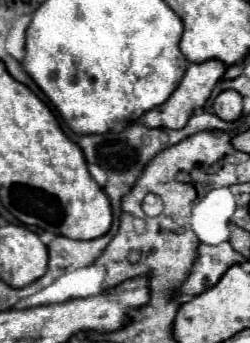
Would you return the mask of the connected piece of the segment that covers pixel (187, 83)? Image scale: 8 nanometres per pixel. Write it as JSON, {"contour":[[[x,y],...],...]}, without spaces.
{"contour":[[[206,60],[206,62],[194,62],[190,64],[190,68],[186,70],[182,82],[178,84],[178,88],[172,92],[172,96],[160,104],[158,108],[152,108],[150,112],[146,112],[142,116],[142,122],[150,128],[170,128],[170,130],[178,130],[178,128],[184,128],[188,118],[194,114],[196,108],[202,108],[206,104],[206,100],[210,98],[212,94],[212,88],[216,86],[216,82],[224,76],[226,72],[226,64],[222,60]]]}

